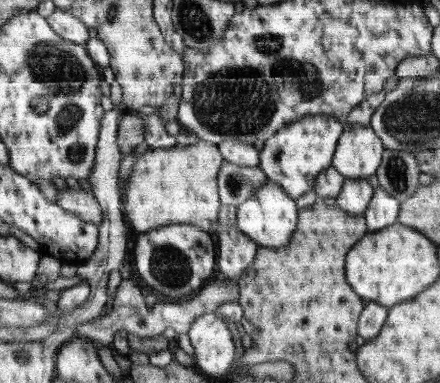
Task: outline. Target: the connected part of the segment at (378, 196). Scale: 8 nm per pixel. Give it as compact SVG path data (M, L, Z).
M383 188L375 189L373 200L364 213L369 232L384 230L397 223L400 215L400 203L399 199L384 191Z

